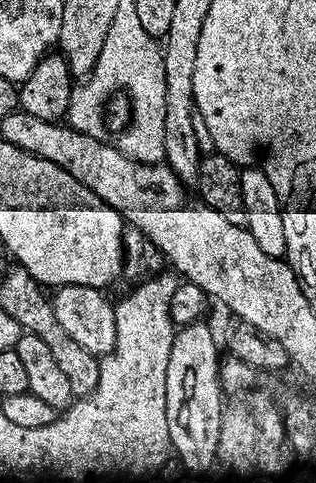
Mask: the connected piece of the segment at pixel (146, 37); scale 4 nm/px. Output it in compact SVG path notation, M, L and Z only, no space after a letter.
M121 18L114 19L108 29L108 37L102 46L100 57L96 61L93 71L81 80L82 83L73 88L70 93L70 108L66 110L69 126L83 135L101 136L104 131L104 108L109 104L115 93L125 93L130 103L130 123L121 132L120 149L130 159L138 163L161 163L166 158L164 153L164 61L162 47L155 36L150 35L143 27L131 25L122 27Z

